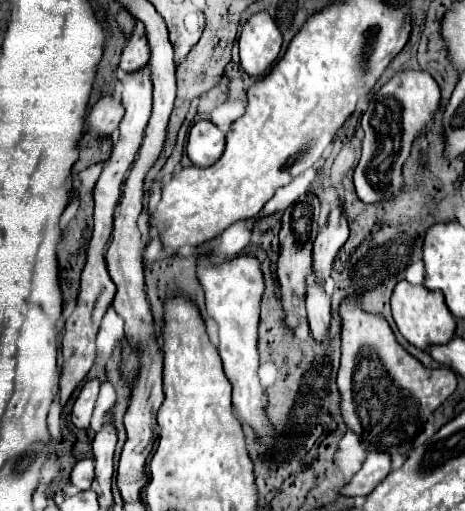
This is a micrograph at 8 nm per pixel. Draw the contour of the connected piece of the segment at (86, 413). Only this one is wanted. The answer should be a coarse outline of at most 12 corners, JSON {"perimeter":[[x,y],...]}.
{"perimeter":[[99,381],[83,385],[73,405],[71,421],[79,429],[89,427]]}

